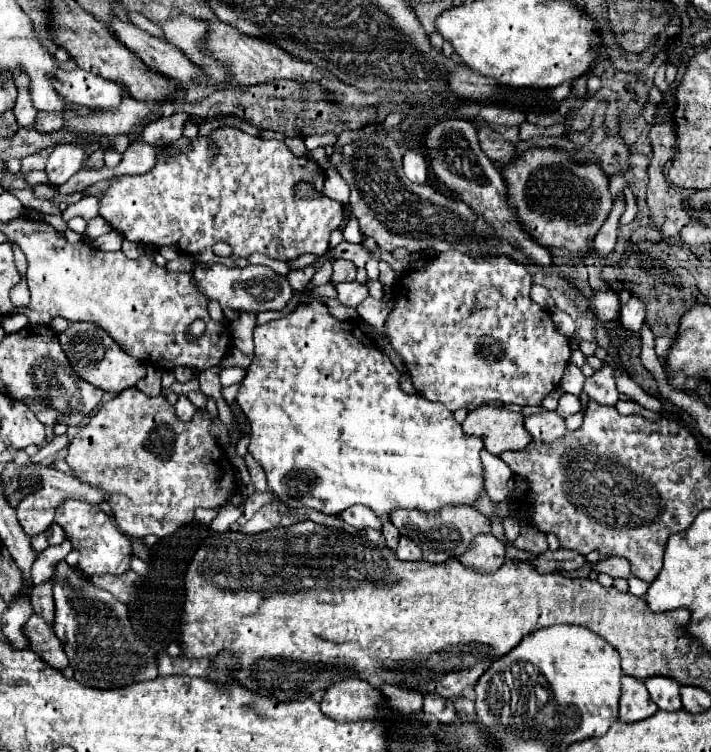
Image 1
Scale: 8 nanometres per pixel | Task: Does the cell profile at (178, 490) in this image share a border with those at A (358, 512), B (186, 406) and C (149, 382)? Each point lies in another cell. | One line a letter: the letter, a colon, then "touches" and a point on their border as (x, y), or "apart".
A: apart
B: touches (180, 418)
C: touches (147, 394)

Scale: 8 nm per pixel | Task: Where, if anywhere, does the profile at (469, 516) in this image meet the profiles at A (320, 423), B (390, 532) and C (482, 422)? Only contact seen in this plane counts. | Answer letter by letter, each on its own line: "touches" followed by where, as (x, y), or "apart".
A: touches (430, 511)
B: touches (394, 526)
C: apart

